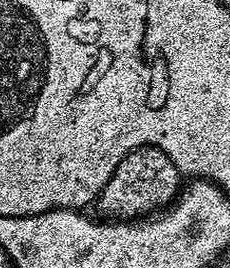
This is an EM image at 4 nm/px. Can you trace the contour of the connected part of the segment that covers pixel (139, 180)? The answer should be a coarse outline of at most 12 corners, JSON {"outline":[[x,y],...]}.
{"outline":[[156,146],[131,150],[97,199],[107,220],[146,218],[179,197]]}

